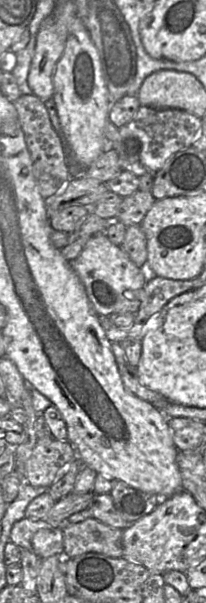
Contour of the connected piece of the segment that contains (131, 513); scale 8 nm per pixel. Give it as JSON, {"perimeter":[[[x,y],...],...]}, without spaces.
{"perimeter":[[[113,480],[110,495],[117,511],[128,524],[151,513],[162,500],[157,495],[137,490],[118,480]]]}

